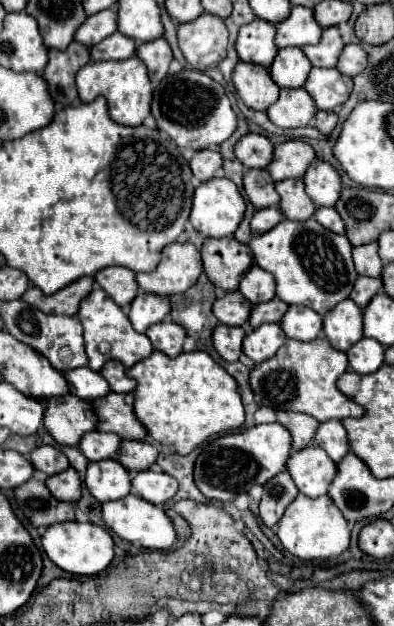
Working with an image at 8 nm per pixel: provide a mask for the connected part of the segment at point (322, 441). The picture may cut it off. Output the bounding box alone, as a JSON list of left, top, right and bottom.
[313,421,351,463]

